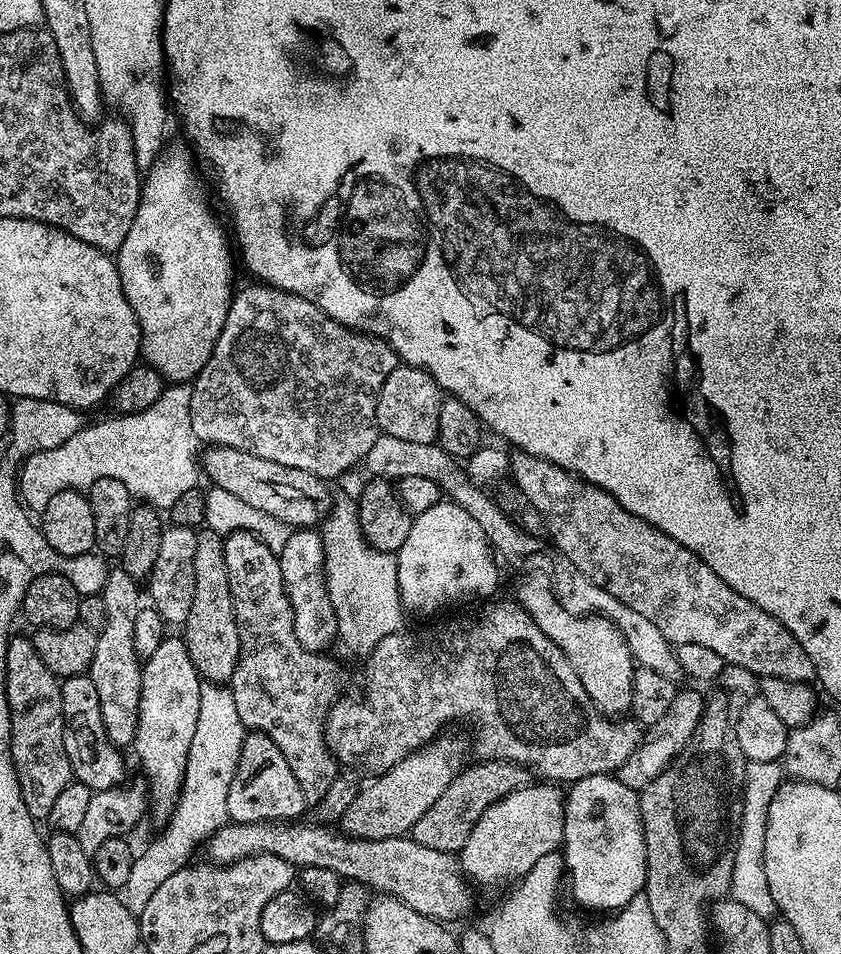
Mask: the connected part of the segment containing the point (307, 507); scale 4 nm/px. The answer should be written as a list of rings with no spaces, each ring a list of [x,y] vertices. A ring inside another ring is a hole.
[[[208,446],[202,452],[202,472],[212,479],[211,483],[222,490],[230,490],[241,502],[255,506],[278,518],[293,529],[312,528],[319,525],[332,511],[334,496],[328,493],[329,485],[320,477],[310,474],[310,470],[298,470],[294,466],[281,466],[270,462],[270,458],[258,458],[246,450],[230,446]]]

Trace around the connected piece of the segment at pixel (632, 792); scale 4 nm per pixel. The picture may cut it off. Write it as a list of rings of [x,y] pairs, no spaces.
[[[605,774],[602,776],[591,776],[575,781],[571,785],[572,789],[567,789],[566,801],[564,804],[564,842],[562,845],[562,864],[566,869],[566,880],[572,883],[572,896],[584,908],[589,908],[592,912],[604,912],[600,914],[612,914],[617,910],[626,907],[635,897],[641,895],[646,882],[646,838],[642,830],[642,814],[640,813],[640,797],[637,789],[630,786],[622,786],[622,782],[617,780],[615,775]]]

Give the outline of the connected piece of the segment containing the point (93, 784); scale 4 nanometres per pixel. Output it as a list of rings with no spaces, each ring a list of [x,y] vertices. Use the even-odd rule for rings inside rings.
[[[66,676],[60,680],[62,694],[62,714],[64,715],[64,745],[66,758],[70,758],[70,766],[75,783],[90,786],[93,792],[101,792],[125,783],[124,760],[121,749],[112,745],[106,734],[106,726],[102,722],[102,706],[98,702],[98,690],[94,690],[92,677]]]

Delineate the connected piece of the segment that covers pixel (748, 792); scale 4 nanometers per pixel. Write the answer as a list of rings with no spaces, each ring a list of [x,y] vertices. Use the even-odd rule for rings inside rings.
[[[775,760],[770,762],[751,762],[744,779],[744,801],[742,802],[742,822],[738,834],[738,846],[734,850],[734,870],[732,871],[731,899],[742,902],[749,910],[754,910],[766,921],[777,915],[774,894],[770,894],[770,882],[766,880],[764,851],[766,850],[766,814],[770,814],[770,802],[778,794],[780,785],[785,783],[786,776]]]

